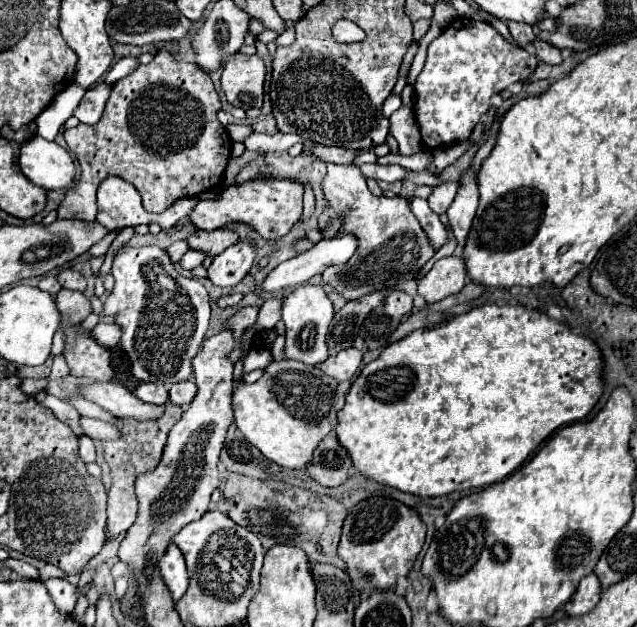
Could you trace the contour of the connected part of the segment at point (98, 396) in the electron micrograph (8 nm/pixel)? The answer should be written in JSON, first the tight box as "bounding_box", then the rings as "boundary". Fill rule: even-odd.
{"bounding_box":[82,382,168,422],"boundary":[[[96,382],[82,388],[82,394],[86,400],[100,404],[104,410],[112,412],[114,416],[134,418],[138,422],[144,422],[144,420],[150,422],[154,418],[160,418],[162,410],[166,410],[168,406],[168,404],[162,404],[162,406],[146,404],[118,382]]]}

